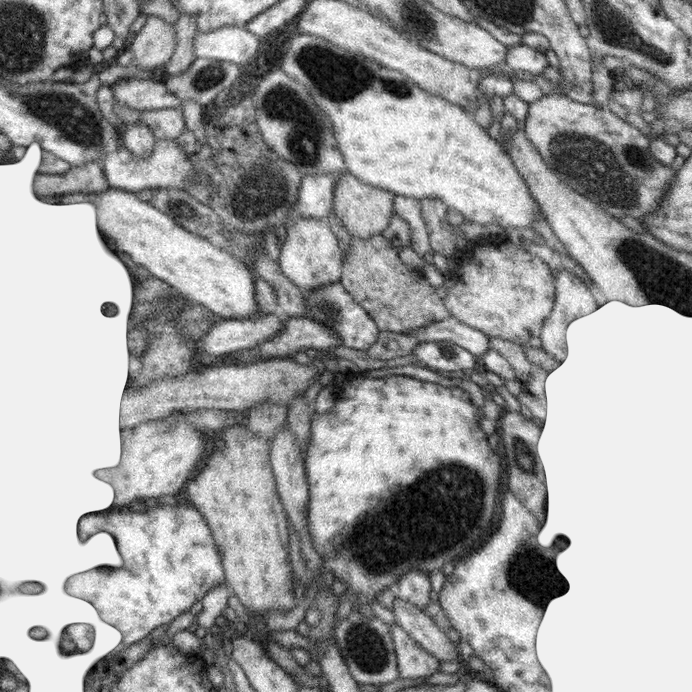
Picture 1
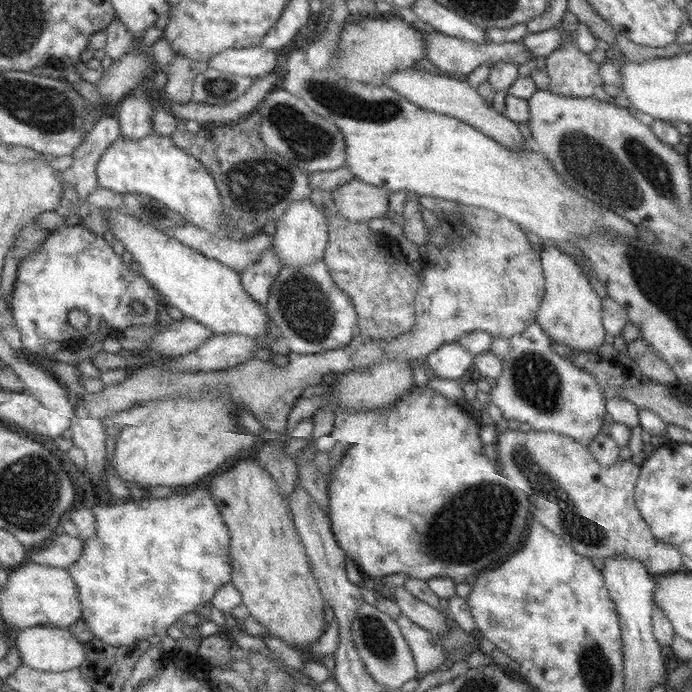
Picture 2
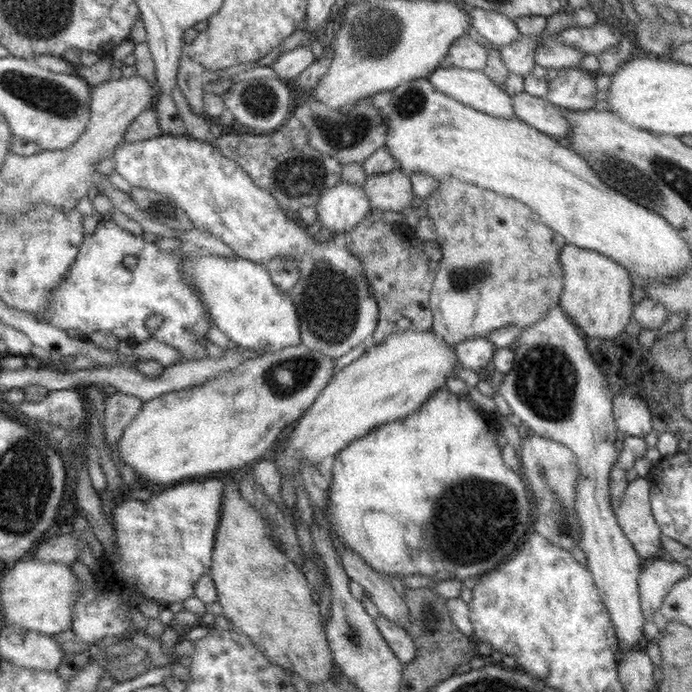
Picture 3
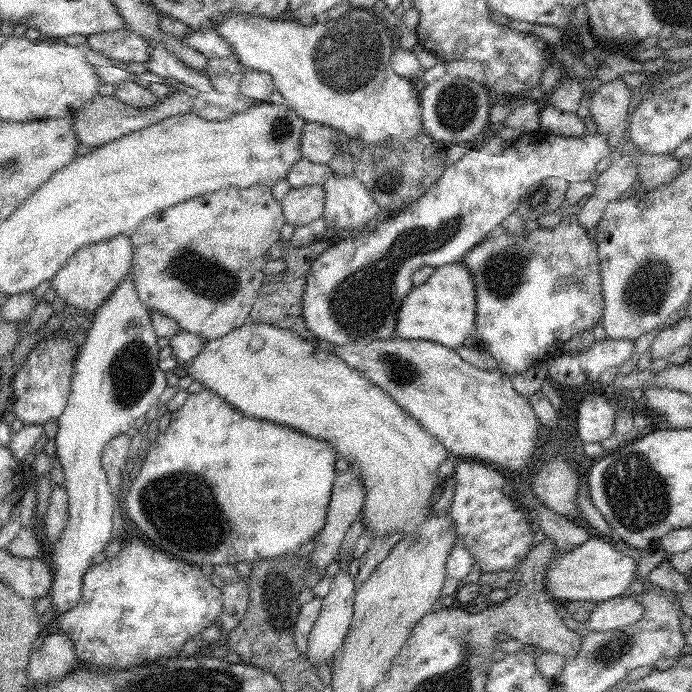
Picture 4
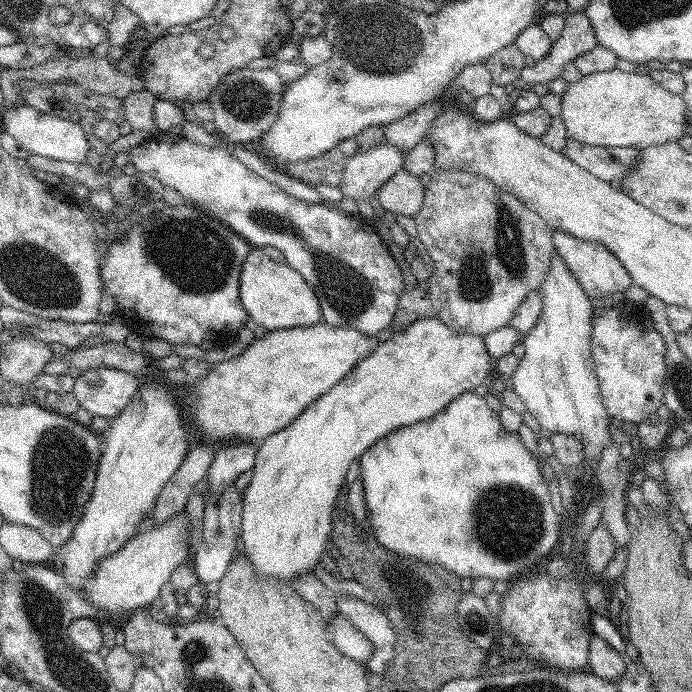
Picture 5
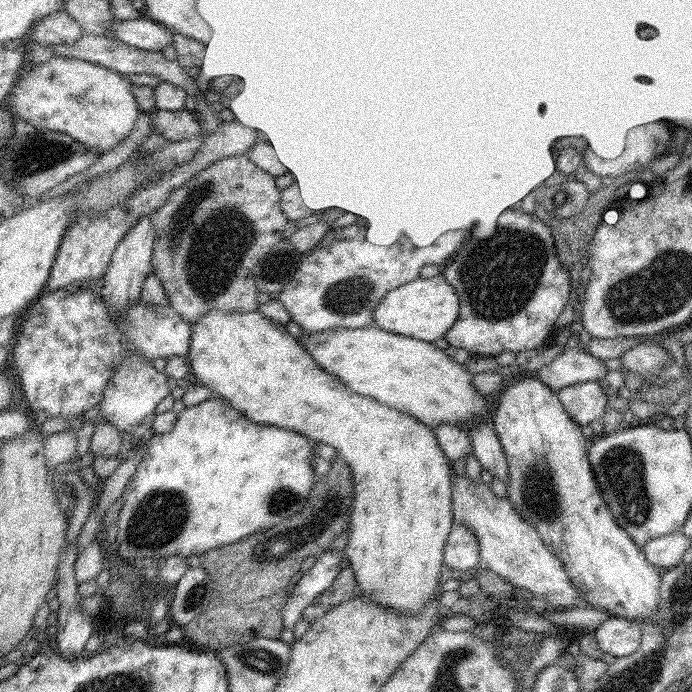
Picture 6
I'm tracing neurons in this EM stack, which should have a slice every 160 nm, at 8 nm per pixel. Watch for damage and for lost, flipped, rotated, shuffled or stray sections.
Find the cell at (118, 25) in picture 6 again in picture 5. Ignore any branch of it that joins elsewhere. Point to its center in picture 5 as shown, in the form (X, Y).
(534, 42)

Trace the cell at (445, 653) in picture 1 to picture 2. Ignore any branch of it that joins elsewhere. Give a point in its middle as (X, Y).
(433, 622)

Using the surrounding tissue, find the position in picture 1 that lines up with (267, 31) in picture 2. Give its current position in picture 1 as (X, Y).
(271, 12)

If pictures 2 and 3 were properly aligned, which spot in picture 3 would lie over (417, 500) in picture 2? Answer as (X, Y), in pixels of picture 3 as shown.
(400, 498)

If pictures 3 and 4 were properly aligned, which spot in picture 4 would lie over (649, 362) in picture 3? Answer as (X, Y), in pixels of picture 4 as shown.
(35, 351)

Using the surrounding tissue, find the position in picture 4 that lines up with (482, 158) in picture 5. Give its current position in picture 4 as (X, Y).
(221, 154)

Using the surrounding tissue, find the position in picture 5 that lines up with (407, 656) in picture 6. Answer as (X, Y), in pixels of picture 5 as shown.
(249, 660)

